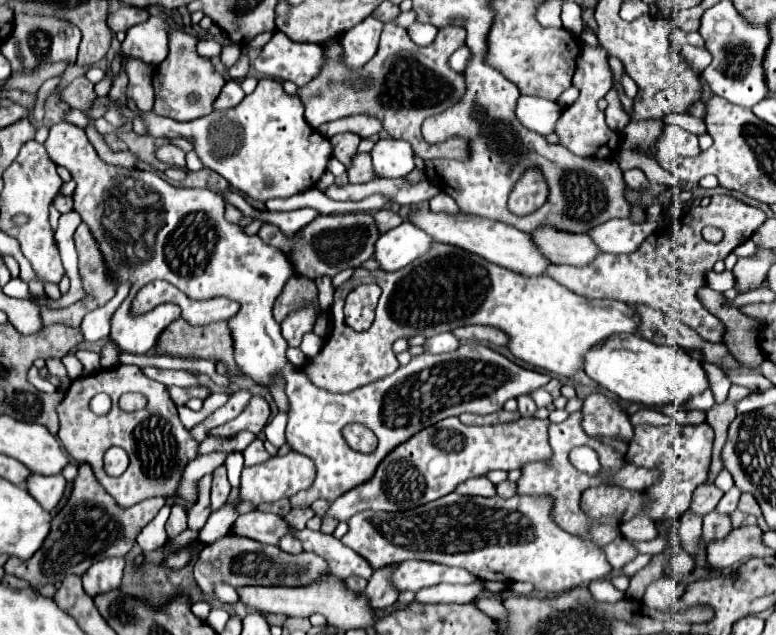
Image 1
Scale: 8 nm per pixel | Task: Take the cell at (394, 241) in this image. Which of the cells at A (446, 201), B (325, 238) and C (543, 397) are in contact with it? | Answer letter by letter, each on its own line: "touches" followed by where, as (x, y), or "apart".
A: apart
B: touches (375, 245)
C: apart

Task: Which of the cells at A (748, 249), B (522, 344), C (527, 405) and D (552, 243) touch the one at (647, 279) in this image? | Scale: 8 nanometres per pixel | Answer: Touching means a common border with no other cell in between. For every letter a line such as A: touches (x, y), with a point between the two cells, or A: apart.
A: touches (736, 246)
B: touches (583, 295)
C: apart
D: touches (576, 265)

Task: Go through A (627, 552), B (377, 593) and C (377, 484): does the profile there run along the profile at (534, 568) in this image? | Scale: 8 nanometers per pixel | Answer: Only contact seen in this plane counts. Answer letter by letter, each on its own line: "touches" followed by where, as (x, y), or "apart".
A: touches (607, 559)
B: touches (383, 567)
C: touches (400, 510)

